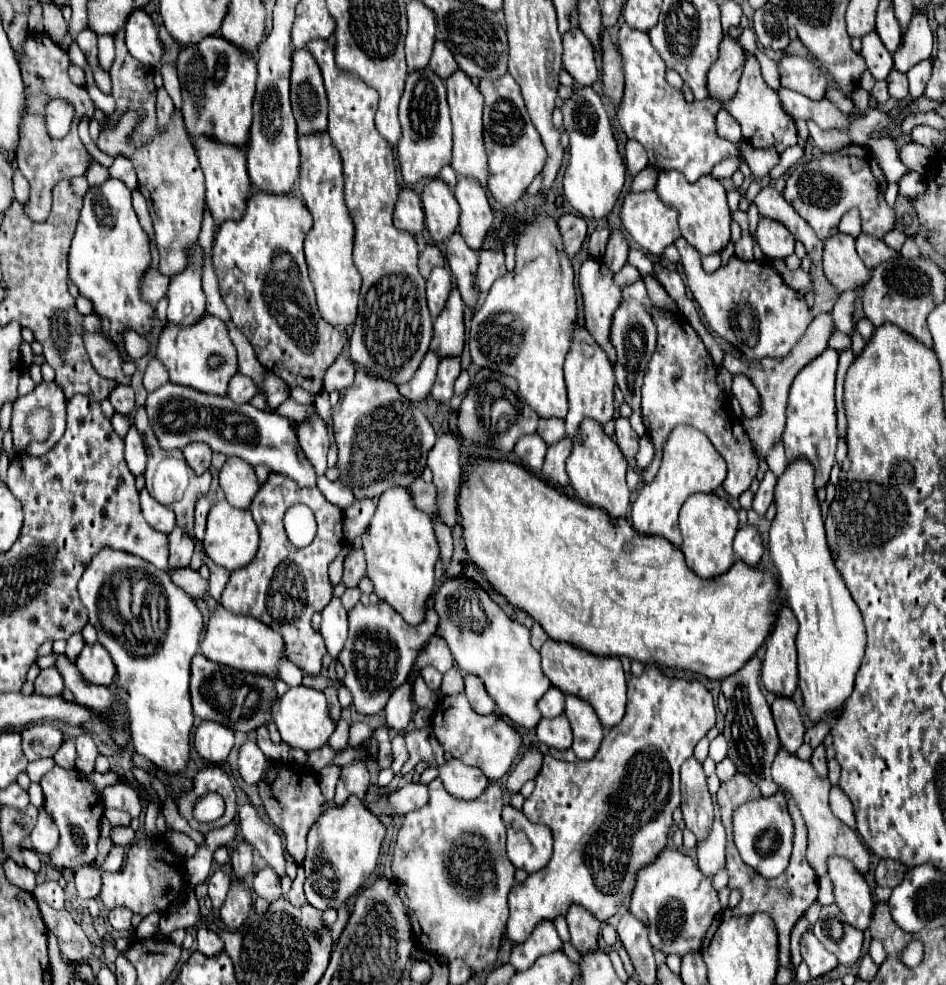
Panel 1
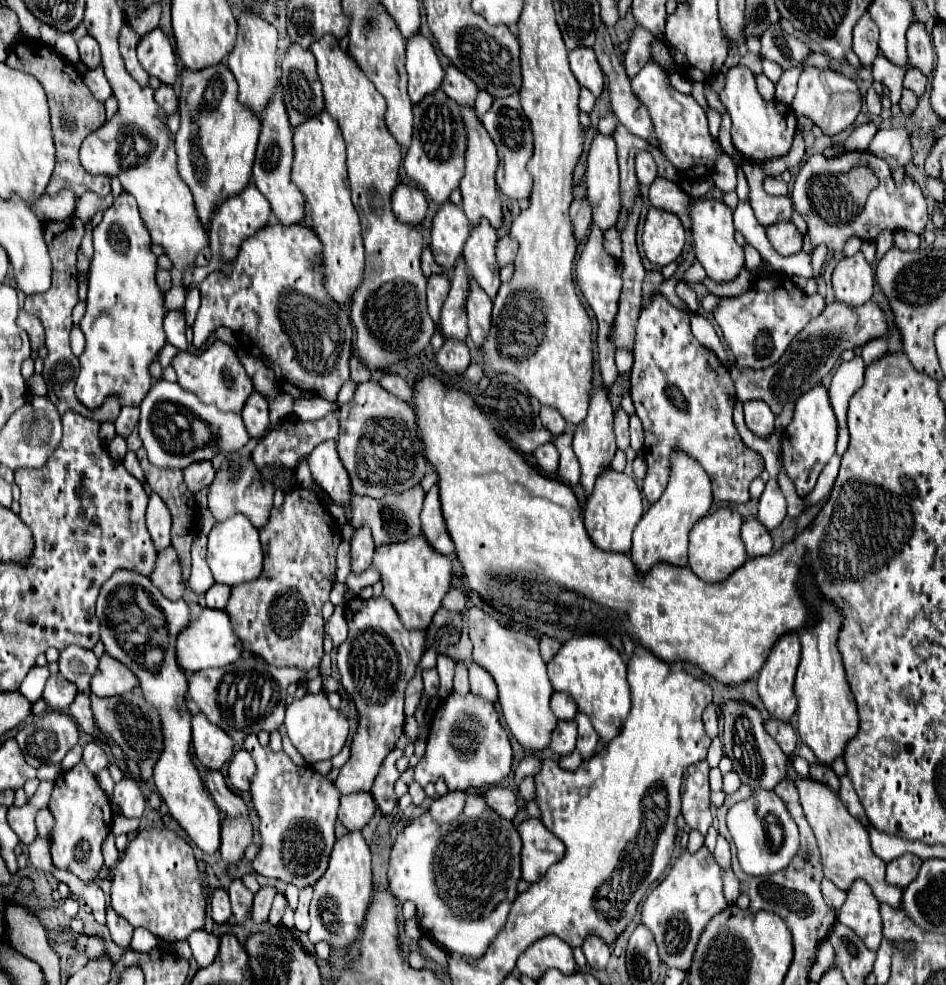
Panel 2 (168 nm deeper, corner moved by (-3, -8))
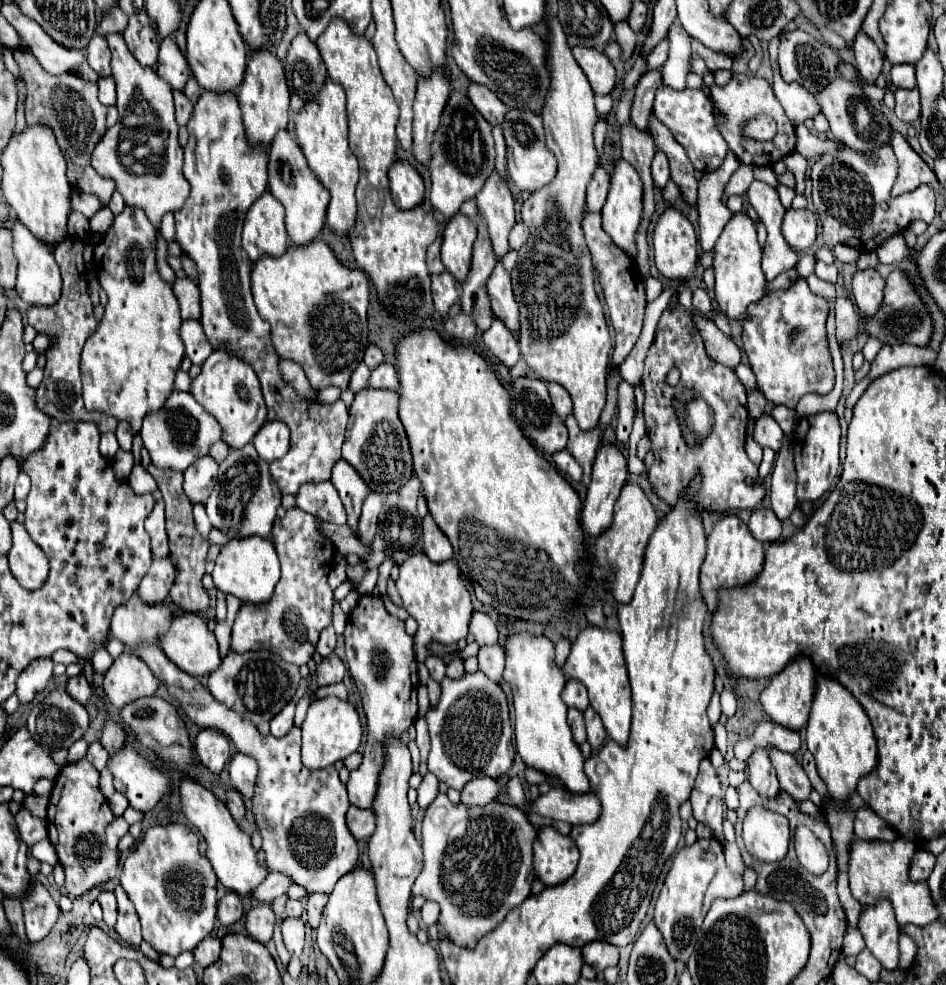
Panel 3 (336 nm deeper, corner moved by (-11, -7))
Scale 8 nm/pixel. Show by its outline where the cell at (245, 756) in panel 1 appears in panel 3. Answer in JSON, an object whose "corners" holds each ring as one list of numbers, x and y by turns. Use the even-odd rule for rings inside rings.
{"corners":[[236,753,228,765,230,771,230,783,234,789,240,791,240,795,252,799,254,795,254,781,258,775,258,765,256,759,244,755,244,753]]}

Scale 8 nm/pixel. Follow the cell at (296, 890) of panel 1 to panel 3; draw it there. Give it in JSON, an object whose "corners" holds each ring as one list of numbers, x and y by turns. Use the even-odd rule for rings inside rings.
{"corners":[[314,893,314,895,308,897,306,913,308,913,308,923,312,925,312,929,316,929,318,919,320,919,320,913,322,913,326,901,328,901,328,895,324,895,324,893]]}

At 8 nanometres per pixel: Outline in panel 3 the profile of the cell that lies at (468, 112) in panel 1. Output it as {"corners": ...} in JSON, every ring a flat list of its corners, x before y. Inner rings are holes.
{"corners":[[494,169,486,179,484,187,476,195,478,217,486,223,490,241,496,255,504,257,508,253,508,233,514,227,514,199,508,189,508,183]]}

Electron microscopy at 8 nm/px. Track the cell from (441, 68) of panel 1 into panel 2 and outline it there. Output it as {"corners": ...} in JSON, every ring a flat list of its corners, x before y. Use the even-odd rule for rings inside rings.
{"corners":[[456,66,446,68,446,76,442,82,442,90,460,106,474,106,474,100,478,96,478,86,474,86]]}

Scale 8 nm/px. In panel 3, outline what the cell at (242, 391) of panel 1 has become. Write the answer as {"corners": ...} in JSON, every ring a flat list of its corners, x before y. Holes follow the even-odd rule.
{"corners":[[266,421,254,437,254,447,264,461,274,461,288,451,290,445,290,431,284,421]]}

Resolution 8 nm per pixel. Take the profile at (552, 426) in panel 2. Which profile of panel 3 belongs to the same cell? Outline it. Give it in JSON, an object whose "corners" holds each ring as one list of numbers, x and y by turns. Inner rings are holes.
{"corners":[[548,385,548,391,552,397,552,405,554,405,556,415,562,421,566,421,566,417,572,413,572,399,570,399,568,391,564,391,560,385]]}

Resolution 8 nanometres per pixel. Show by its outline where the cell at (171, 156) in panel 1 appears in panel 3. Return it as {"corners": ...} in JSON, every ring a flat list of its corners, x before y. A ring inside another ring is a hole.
{"corners":[[122,33,106,35,106,41,112,51,112,77,118,85,118,123,110,127,104,137,98,141,92,153,92,167,102,175,116,183,116,191,124,197,128,207,138,207,146,213,156,229,160,229,160,219,164,213,176,213,182,209,190,195,190,183,182,177,182,147,178,143,178,123,174,119,174,103,172,103,172,89,164,85,164,81,156,75,154,69,142,67,130,49]]}

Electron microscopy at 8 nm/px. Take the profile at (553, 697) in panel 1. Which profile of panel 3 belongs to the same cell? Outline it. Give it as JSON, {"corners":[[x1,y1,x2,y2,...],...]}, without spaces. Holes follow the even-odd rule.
{"corners":[[568,681,564,691,562,691,562,701,568,705,568,707,574,707,578,711,584,711,588,707,588,693,586,693,586,687,580,683,580,681]]}

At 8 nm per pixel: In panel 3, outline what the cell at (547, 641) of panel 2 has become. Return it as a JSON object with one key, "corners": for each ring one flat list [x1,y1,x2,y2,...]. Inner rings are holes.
{"corners":[[562,637,562,639,556,643,556,665,558,665,558,667,564,665,568,653,570,653,570,641,568,641,566,637]]}

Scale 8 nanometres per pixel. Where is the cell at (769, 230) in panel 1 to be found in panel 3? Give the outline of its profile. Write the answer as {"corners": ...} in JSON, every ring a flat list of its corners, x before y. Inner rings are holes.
{"corners":[[788,209,782,223,782,235,796,251,806,251,816,239,816,217,808,209]]}

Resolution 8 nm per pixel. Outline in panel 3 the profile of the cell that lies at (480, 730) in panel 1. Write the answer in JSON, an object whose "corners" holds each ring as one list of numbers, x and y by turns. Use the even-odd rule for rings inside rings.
{"corners":[[482,671,466,673,460,679,444,679,442,697,436,709,426,713,432,739,428,771,448,787,460,789,474,777,502,777,514,763,512,725,508,717,508,701,500,685,488,681]]}

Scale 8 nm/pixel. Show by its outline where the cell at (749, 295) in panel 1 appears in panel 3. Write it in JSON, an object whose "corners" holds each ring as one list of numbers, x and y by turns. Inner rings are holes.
{"corners":[[798,279,788,289,774,291,748,307,748,315,742,319,742,345,768,401,794,409,802,395,832,389,834,369,826,345,828,311,828,303,810,291,806,279]]}

